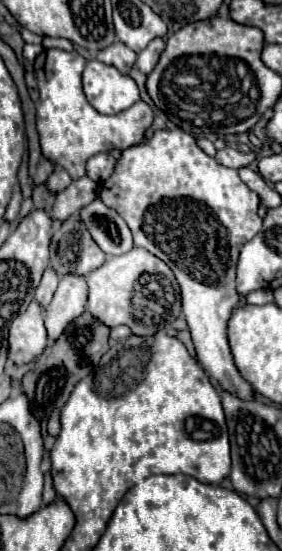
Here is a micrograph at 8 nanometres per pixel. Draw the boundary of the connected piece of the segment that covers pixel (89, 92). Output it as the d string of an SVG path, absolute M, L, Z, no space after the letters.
M99 60L87 62L83 70L83 92L99 114L117 114L139 100L137 84Z

